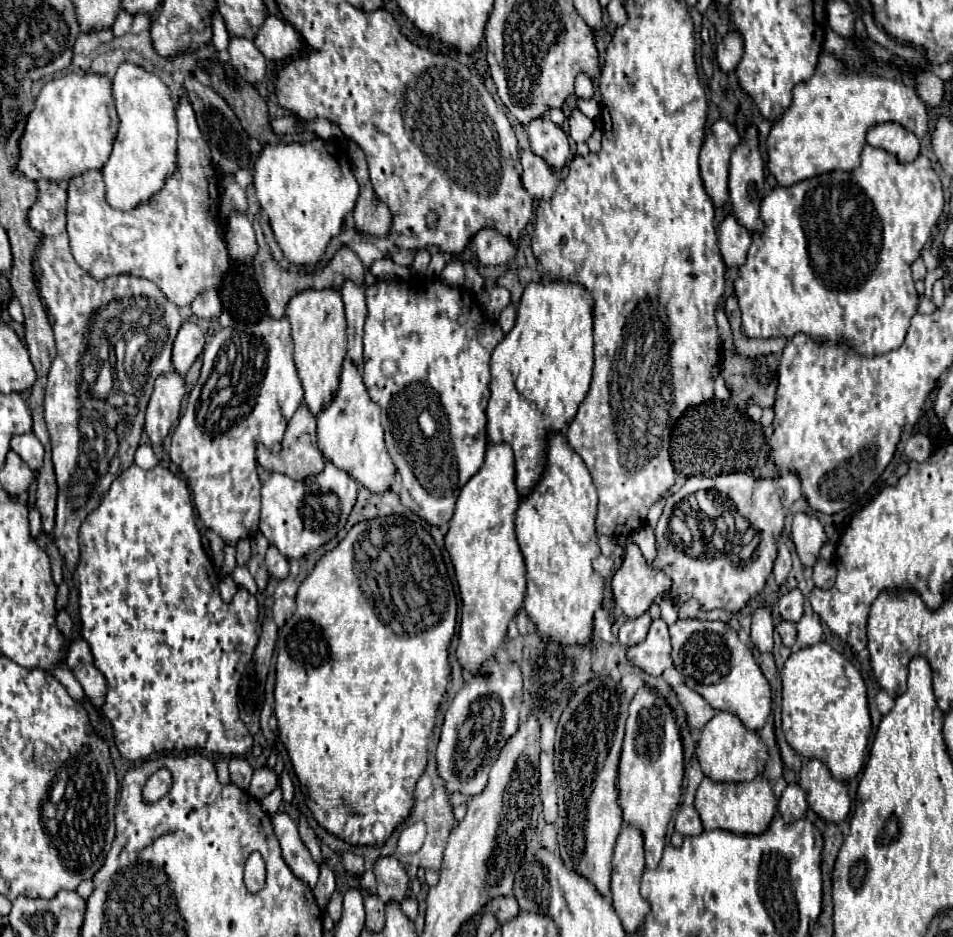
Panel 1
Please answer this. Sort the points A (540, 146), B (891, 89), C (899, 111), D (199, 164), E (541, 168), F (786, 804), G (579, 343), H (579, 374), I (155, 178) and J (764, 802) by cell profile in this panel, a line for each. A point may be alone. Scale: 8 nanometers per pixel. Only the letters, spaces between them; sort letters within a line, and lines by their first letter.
A
B C
D
E
F
G H
I
J

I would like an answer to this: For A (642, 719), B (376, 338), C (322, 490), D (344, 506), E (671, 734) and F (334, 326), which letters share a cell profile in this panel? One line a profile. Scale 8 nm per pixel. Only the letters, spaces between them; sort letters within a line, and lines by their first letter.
A E
B
C D
F

